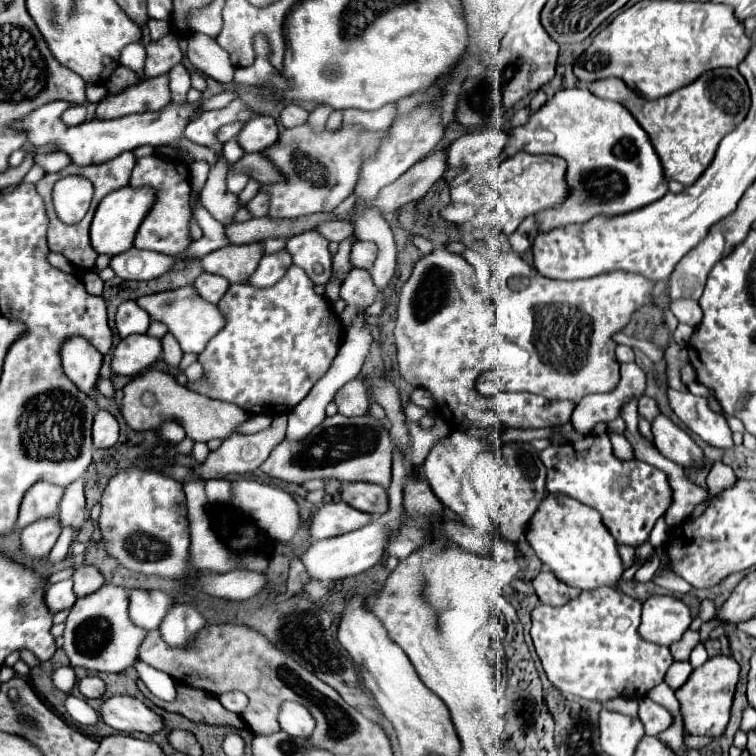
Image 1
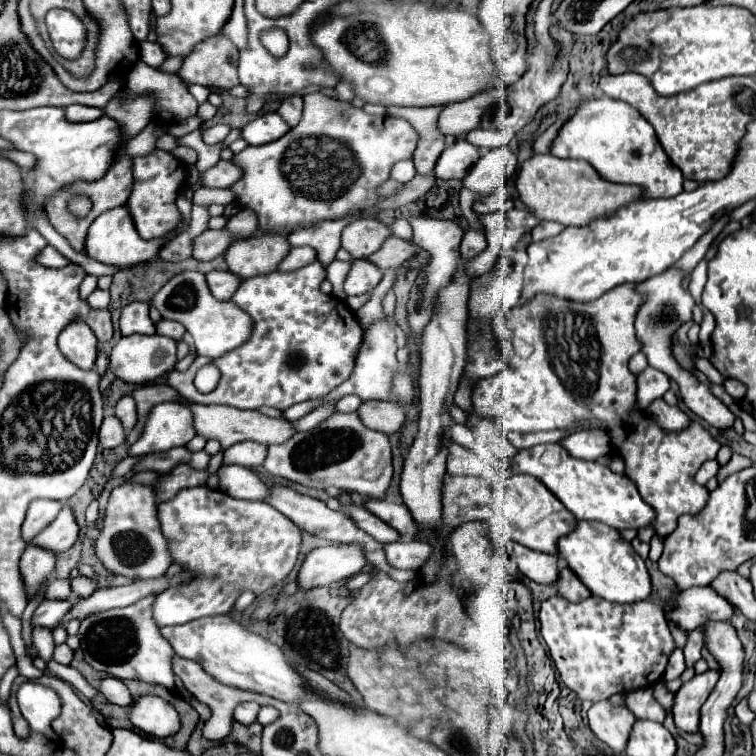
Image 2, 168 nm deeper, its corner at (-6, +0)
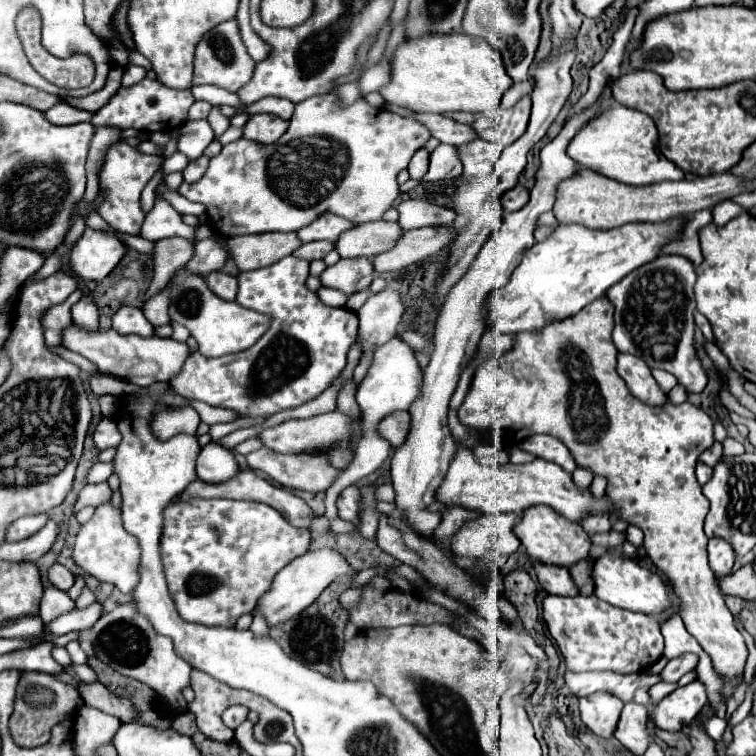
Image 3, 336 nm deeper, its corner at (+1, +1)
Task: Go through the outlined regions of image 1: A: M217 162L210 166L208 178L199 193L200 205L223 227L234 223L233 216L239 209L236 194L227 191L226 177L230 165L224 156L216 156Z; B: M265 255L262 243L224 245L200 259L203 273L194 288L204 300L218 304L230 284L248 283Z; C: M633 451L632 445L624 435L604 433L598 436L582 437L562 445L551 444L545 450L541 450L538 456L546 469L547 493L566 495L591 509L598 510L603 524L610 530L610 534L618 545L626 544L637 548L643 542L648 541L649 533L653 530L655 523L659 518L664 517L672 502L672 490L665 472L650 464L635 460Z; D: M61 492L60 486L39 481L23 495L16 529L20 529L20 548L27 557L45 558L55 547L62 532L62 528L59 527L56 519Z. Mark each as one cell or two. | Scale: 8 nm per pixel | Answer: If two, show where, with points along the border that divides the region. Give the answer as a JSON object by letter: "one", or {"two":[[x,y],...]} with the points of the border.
{"A":"one","B":{"two":[[203,271],[222,275],[230,283]]},"C":{"two":[[609,434],[612,453],[623,461],[634,459]]},"D":{"two":[[55,517],[45,517],[20,529]]}}

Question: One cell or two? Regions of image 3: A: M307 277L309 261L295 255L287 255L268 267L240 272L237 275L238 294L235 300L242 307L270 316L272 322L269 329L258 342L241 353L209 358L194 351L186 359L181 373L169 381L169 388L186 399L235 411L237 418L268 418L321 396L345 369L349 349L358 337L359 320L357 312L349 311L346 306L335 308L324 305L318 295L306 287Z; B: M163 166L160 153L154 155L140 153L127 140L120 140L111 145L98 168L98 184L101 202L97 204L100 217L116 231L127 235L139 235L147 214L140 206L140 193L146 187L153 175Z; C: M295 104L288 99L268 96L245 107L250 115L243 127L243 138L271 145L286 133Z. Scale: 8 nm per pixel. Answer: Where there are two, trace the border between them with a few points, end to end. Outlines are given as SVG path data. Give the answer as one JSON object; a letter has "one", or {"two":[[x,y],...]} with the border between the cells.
{"A":"one","B":"one","C":{"two":[[250,116],[252,114],[268,112],[288,121]]}}

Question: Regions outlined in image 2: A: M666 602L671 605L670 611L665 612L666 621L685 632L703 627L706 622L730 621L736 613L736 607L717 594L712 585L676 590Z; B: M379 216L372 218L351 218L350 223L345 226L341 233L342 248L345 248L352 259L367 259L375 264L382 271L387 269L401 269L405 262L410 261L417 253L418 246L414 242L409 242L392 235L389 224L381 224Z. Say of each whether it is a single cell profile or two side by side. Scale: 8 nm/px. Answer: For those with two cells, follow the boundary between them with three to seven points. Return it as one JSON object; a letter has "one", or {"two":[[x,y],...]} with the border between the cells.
{"A":"one","B":{"two":[[391,235],[379,247],[367,258]]}}

